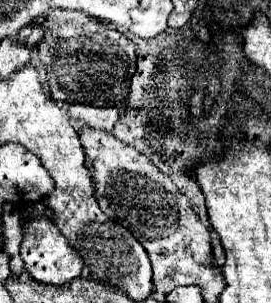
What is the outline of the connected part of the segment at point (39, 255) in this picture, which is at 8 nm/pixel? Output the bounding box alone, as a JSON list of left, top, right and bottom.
[21,213,83,285]

